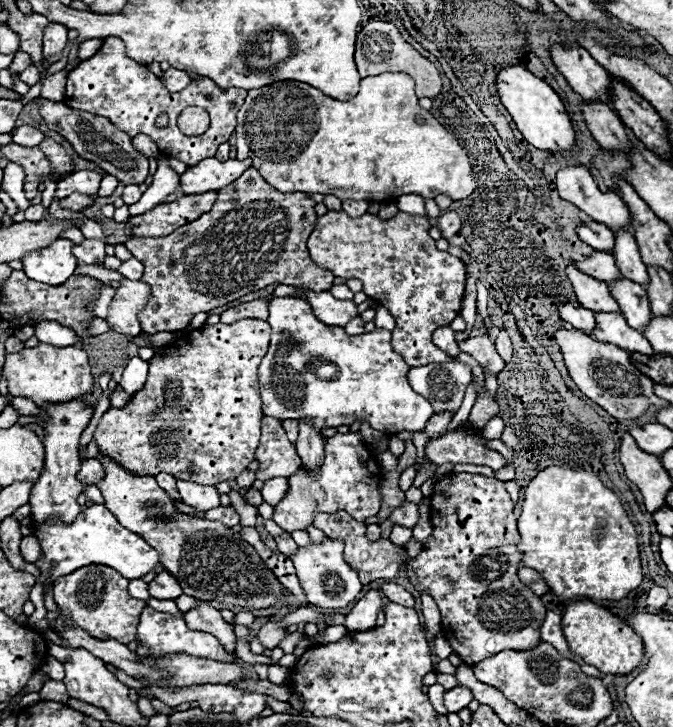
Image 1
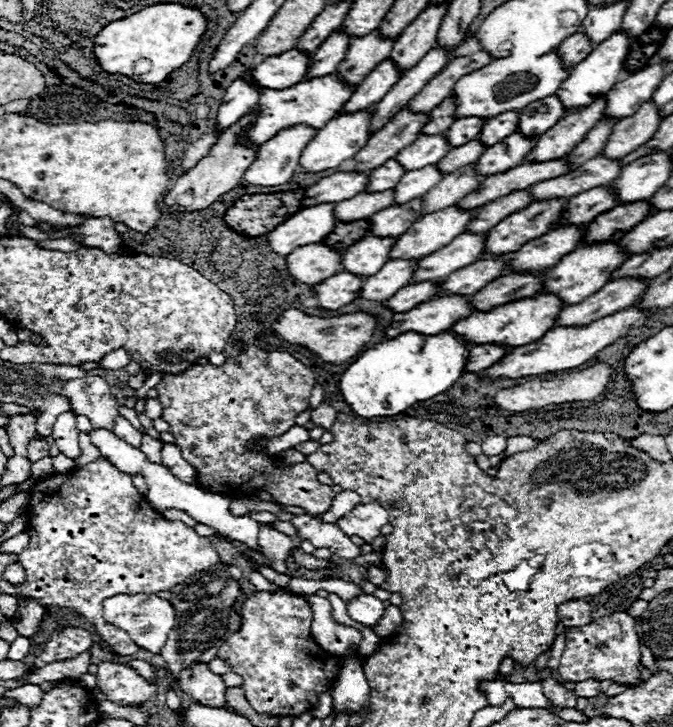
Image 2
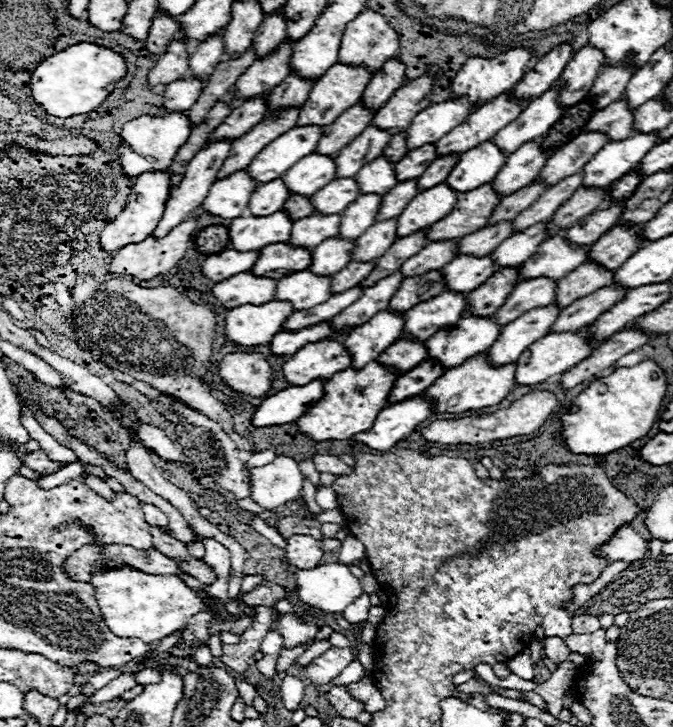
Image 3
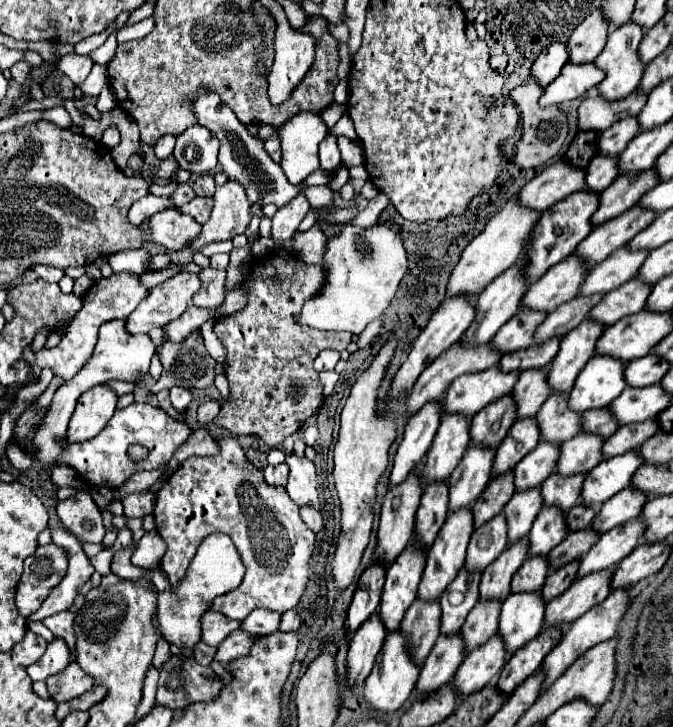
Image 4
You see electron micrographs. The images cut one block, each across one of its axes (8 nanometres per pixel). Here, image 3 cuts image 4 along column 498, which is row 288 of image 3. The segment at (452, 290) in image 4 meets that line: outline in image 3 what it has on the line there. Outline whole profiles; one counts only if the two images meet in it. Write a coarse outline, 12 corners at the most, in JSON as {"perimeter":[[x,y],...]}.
{"perimeter":[[250,272],[218,282],[214,298],[224,308],[274,300],[276,282]]}

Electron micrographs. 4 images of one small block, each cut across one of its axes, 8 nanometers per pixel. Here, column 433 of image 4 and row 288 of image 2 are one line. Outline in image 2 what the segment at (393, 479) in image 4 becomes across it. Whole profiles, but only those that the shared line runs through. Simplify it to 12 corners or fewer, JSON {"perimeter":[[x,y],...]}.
{"perimeter":[[440,282],[410,284],[388,306],[396,312],[410,308],[438,296]]}

